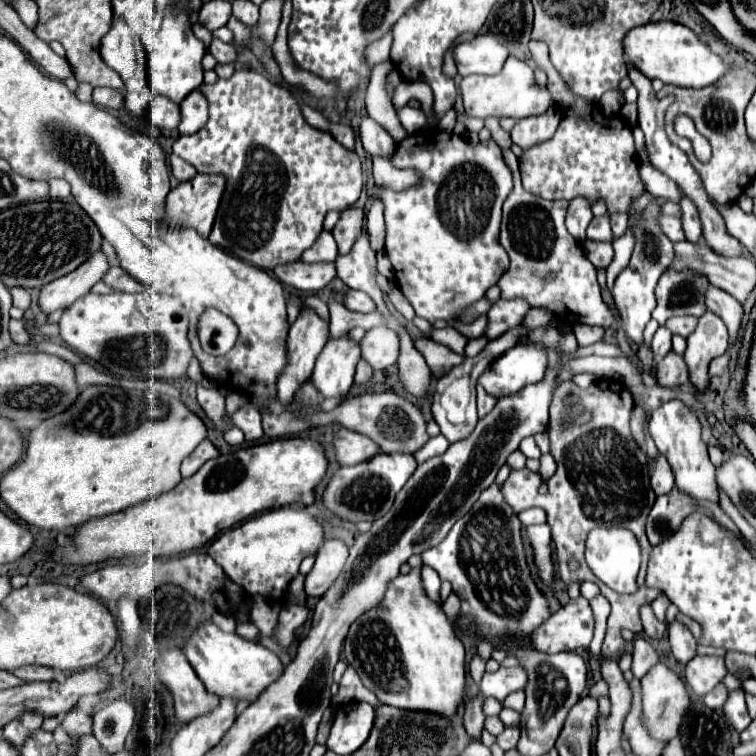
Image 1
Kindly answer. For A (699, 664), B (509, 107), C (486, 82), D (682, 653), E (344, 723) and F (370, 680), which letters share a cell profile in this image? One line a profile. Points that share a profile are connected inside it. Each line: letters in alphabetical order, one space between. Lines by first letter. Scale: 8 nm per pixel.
A
B C
D
E
F

